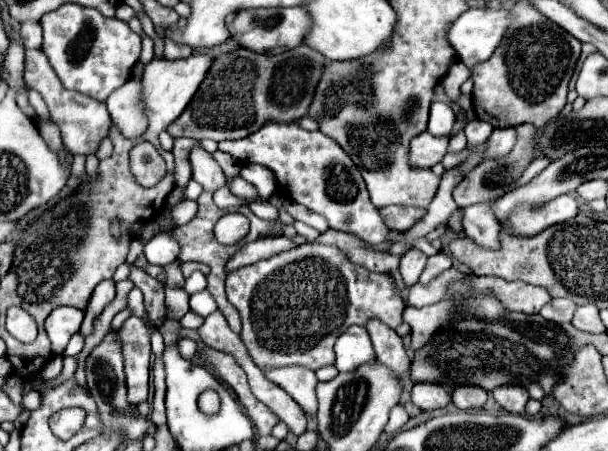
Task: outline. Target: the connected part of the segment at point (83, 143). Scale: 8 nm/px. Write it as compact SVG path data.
M26 50L26 68L24 68L24 80L28 88L34 88L42 94L44 102L48 104L52 122L60 128L64 146L70 154L96 154L100 142L108 136L108 130L112 126L110 114L106 110L104 102L96 102L94 98L76 94L72 90L66 90L62 82L56 78L56 72L48 66L48 58L42 50Z

